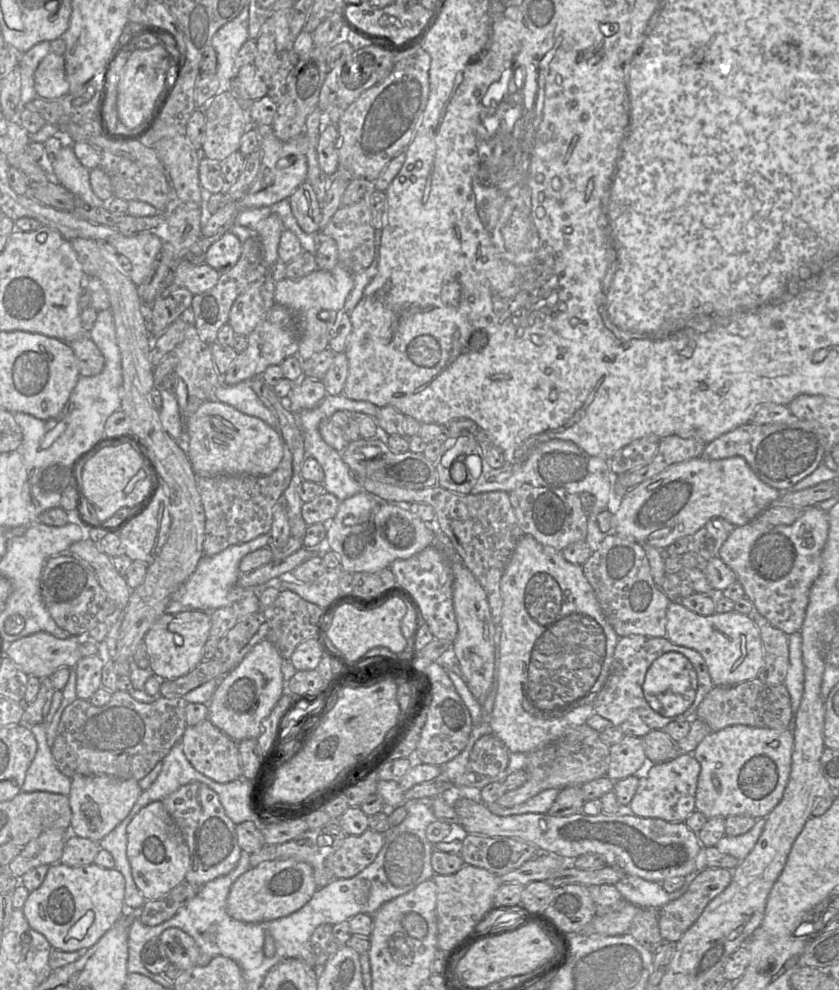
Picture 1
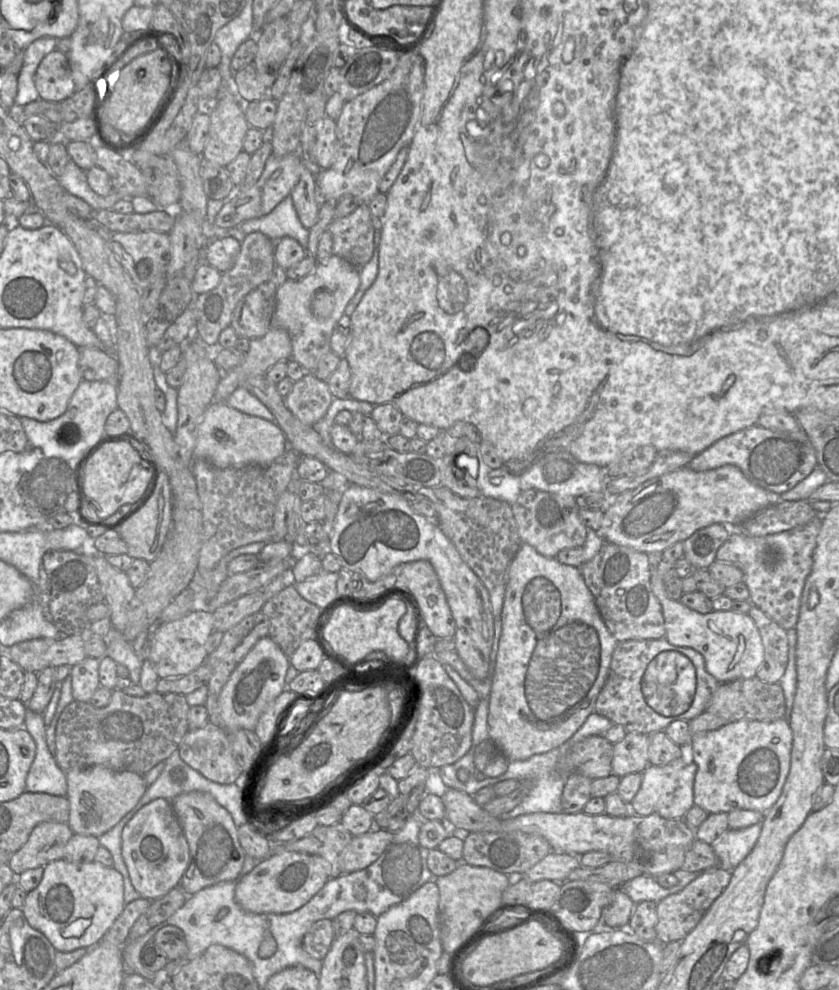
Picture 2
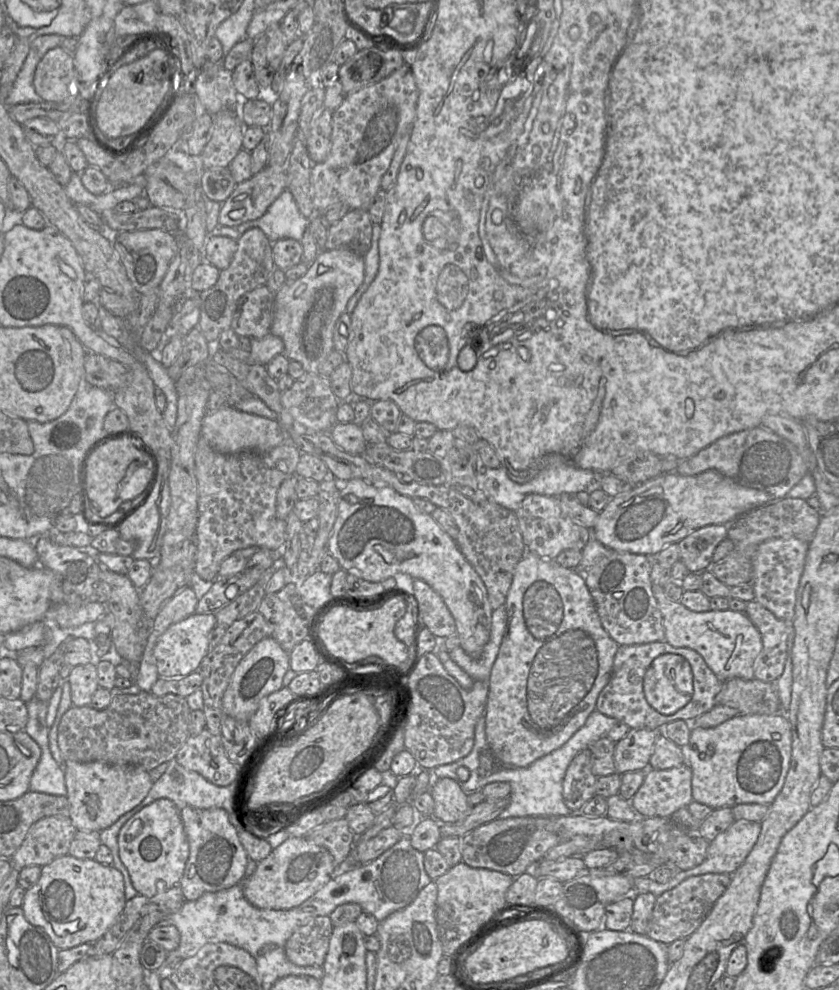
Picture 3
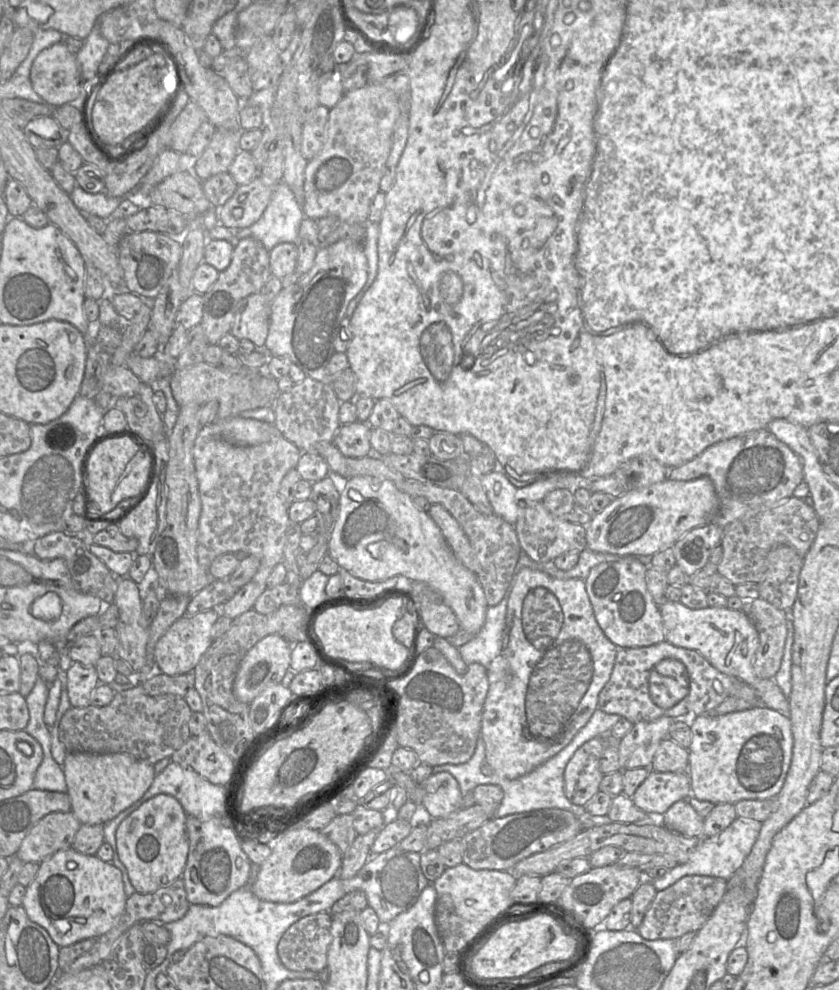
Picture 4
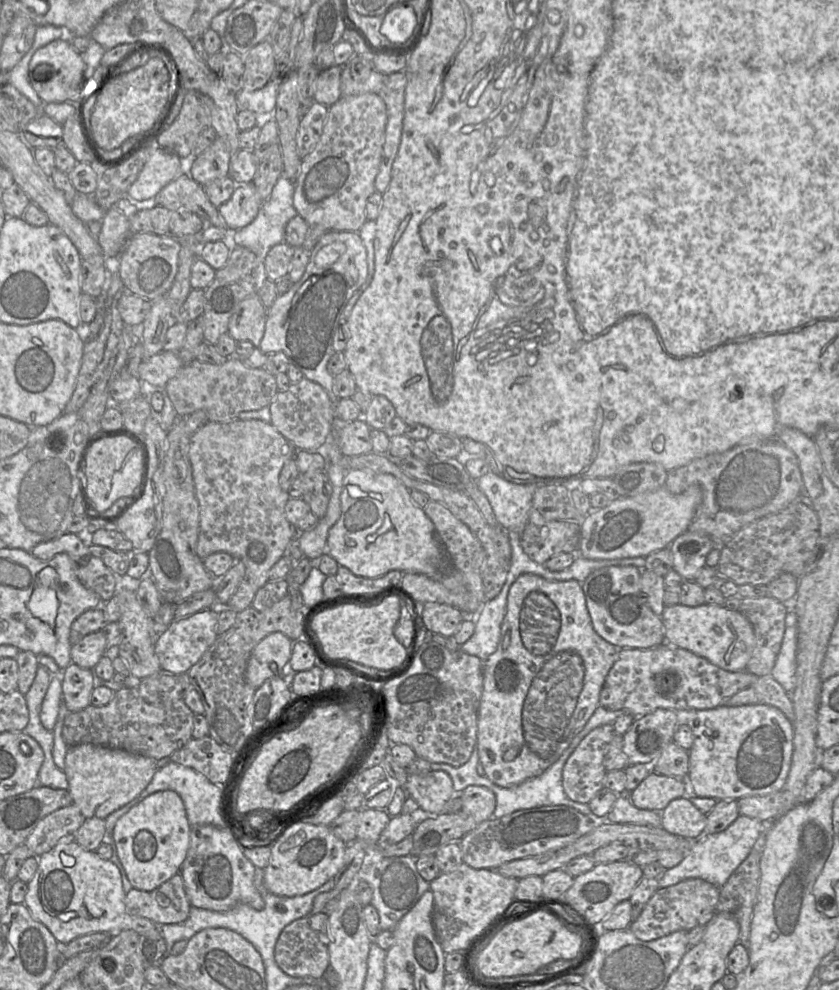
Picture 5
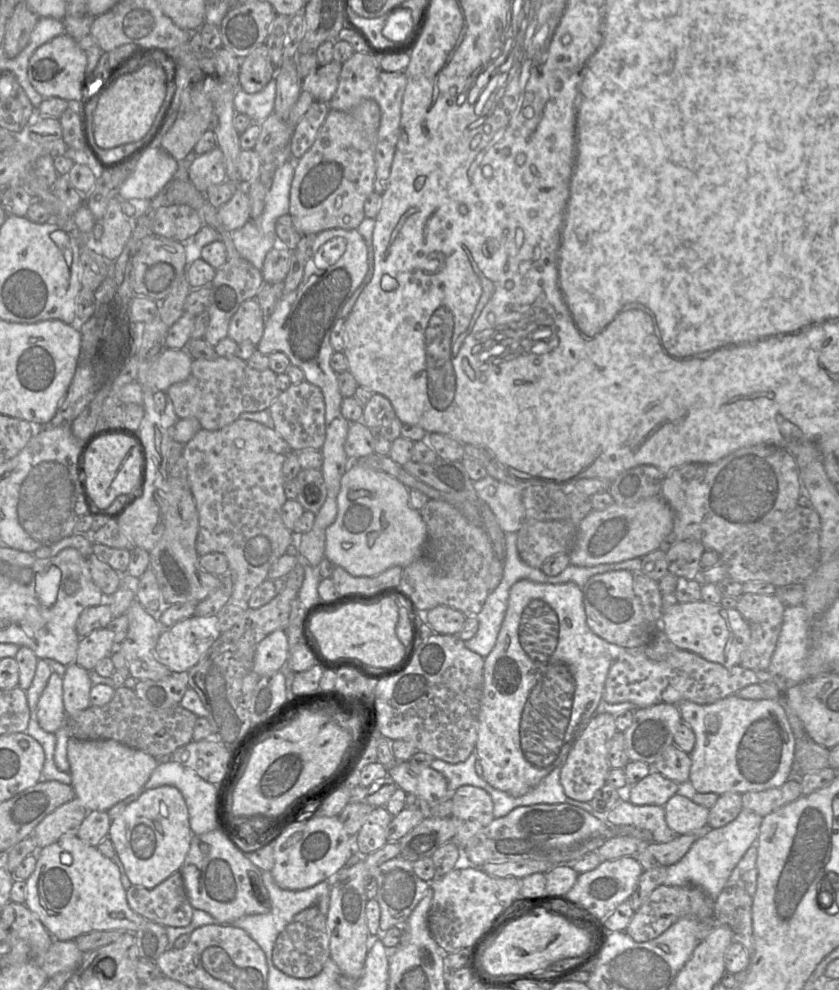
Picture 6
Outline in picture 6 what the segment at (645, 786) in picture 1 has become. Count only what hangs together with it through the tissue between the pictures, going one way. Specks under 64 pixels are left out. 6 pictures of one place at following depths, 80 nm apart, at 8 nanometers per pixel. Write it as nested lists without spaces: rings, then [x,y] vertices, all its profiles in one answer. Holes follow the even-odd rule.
[[[656,770],[625,791],[625,797],[634,805],[665,806],[678,793],[679,784]]]

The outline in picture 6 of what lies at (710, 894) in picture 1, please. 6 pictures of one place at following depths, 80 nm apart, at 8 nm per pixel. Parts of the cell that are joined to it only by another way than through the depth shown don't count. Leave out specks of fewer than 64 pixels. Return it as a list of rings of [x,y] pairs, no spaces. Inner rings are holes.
[[[661,884],[652,891],[641,907],[634,912],[625,932],[635,942],[646,942],[657,938],[680,918],[692,918],[698,922],[706,918],[712,918],[714,903],[715,901],[698,886],[666,886]]]

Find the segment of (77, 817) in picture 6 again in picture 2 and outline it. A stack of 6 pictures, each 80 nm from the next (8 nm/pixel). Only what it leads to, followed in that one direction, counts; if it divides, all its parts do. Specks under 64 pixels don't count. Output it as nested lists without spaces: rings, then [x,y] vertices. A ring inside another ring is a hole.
[[[42,822],[32,830],[26,843],[10,855],[7,864],[18,877],[26,870],[64,859],[65,846],[73,834],[68,823]]]

